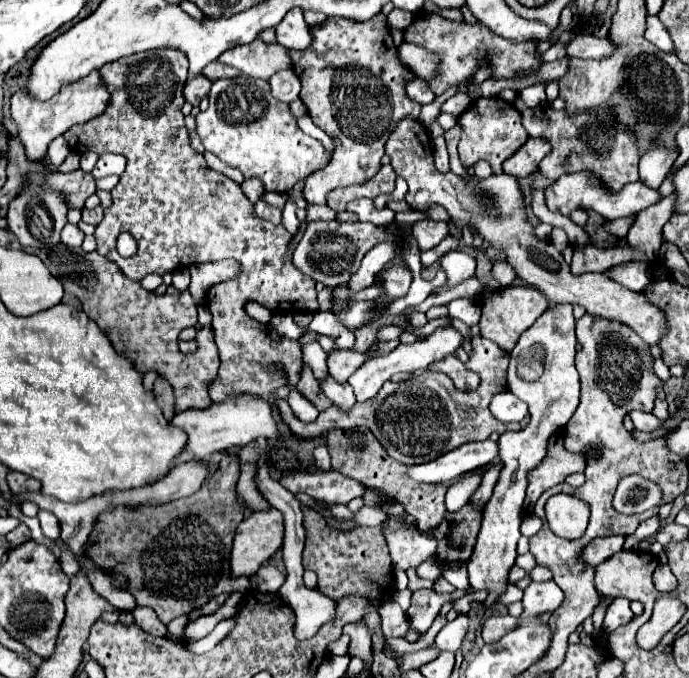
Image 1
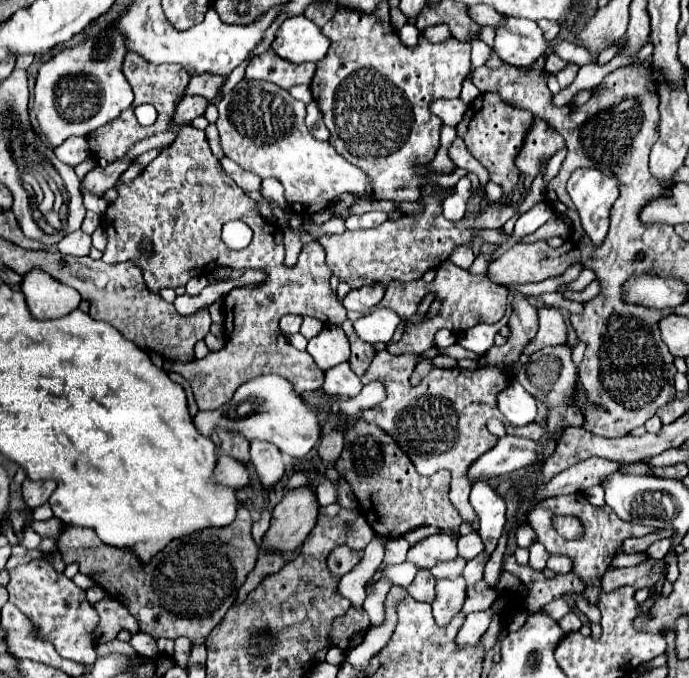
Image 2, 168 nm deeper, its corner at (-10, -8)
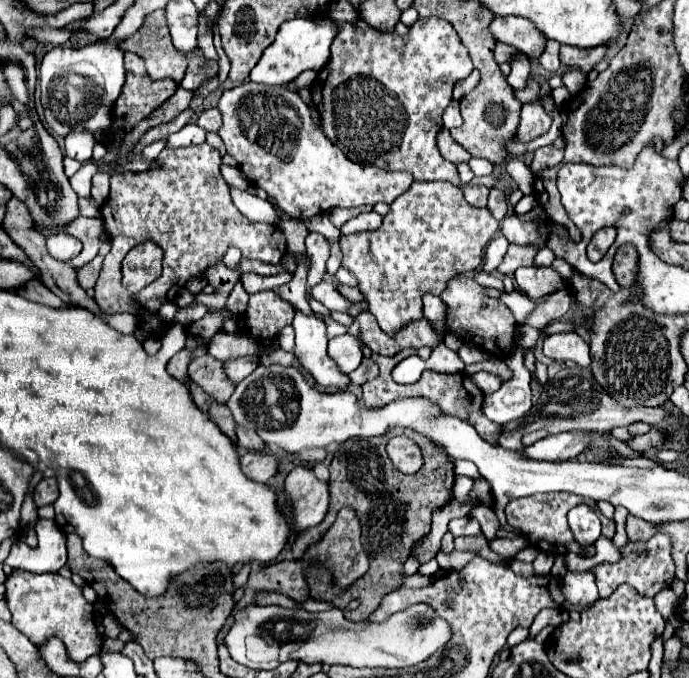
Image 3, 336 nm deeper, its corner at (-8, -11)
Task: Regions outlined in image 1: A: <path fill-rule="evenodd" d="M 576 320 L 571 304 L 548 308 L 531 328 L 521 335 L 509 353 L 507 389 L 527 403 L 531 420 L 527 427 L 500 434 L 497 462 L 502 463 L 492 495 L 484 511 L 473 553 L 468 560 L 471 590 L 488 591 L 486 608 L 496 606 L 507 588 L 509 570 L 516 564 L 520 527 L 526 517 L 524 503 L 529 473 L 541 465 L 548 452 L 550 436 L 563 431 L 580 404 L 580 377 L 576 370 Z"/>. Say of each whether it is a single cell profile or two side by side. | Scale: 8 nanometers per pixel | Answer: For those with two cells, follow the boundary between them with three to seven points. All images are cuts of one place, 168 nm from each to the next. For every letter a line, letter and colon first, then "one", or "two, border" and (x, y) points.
A: one

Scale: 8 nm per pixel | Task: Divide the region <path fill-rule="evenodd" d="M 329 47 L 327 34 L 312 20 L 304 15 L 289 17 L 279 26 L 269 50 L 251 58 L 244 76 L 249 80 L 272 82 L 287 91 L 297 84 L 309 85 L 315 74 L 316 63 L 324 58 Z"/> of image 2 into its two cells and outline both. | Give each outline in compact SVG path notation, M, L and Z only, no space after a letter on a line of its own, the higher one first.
M304 15L292 16L279 26L271 47L281 59L295 64L317 63L324 58L330 40Z
M272 48L267 52L253 56L245 69L245 78L249 80L263 80L277 84L289 91L297 84L309 85L316 70L316 63L306 62L295 64L277 56Z

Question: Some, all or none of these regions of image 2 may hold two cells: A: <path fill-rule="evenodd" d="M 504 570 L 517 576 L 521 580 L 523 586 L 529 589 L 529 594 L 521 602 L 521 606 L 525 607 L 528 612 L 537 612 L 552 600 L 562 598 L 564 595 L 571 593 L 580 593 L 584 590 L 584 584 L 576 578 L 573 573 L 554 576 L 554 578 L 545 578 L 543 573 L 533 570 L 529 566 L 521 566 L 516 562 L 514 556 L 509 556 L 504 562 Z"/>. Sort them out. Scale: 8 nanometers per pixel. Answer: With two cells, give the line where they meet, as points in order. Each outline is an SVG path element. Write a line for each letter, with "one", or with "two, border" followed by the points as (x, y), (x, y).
A: one

